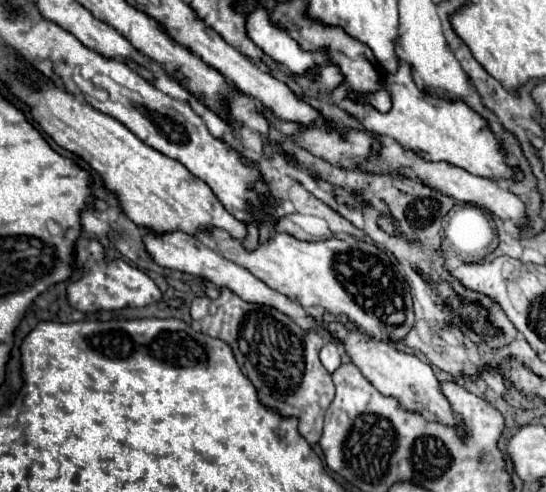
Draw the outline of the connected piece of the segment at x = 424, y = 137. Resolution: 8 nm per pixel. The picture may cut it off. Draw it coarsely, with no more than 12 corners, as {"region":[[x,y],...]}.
{"region":[[403,61],[391,113],[331,103],[427,161],[521,179],[469,105],[419,93]]}

